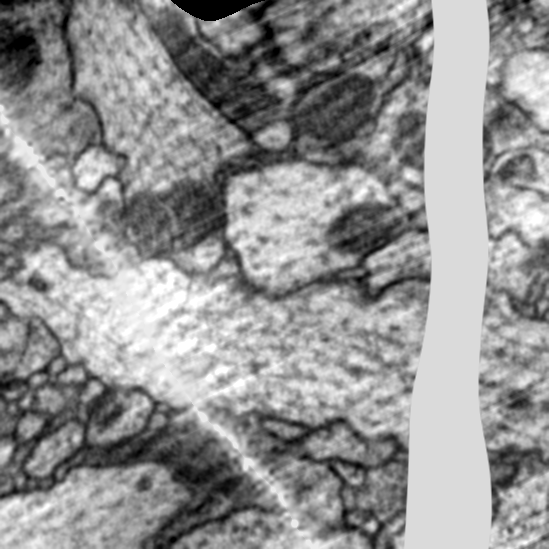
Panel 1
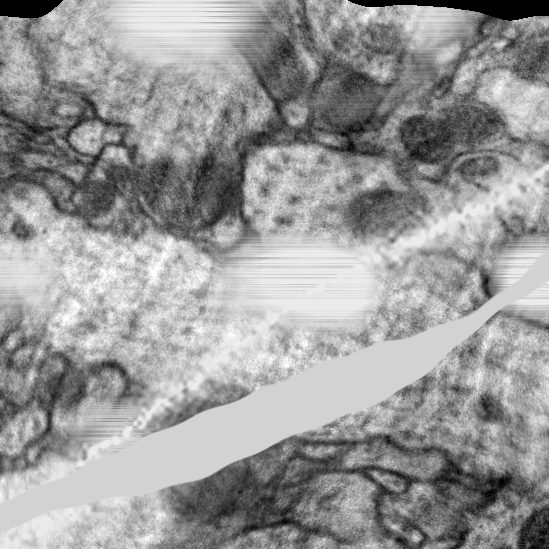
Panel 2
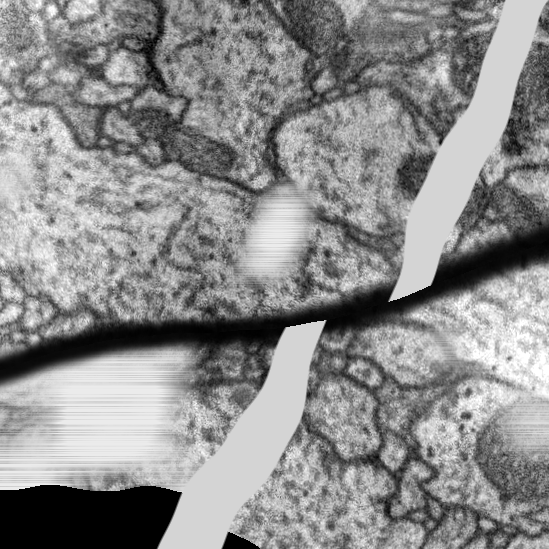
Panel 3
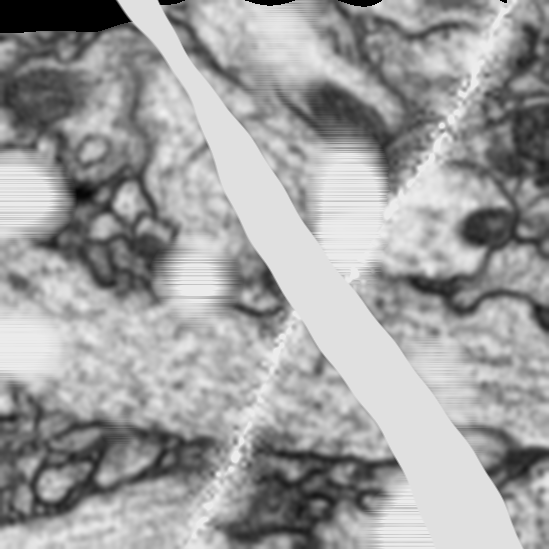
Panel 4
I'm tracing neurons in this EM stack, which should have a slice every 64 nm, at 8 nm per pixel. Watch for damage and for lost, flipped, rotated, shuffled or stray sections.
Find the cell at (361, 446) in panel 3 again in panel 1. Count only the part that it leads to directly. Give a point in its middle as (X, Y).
(301, 484)

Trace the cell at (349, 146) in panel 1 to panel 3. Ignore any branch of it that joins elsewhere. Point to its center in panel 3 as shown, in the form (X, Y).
(523, 86)

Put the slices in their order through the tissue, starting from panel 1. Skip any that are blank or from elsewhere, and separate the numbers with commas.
1, 2, 4, 3

